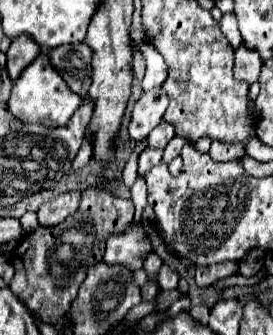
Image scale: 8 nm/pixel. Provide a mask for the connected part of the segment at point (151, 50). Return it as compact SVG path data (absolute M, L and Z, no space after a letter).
M132 41L132 48L139 50L146 56L146 76L144 76L144 92L152 90L152 88L160 88L166 74L168 74L168 68L164 64L164 60L160 58L160 53L151 44L139 44L136 45Z

